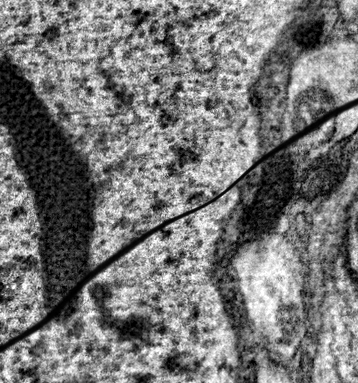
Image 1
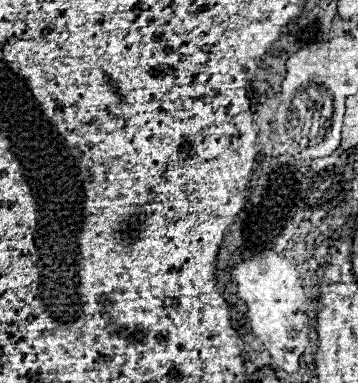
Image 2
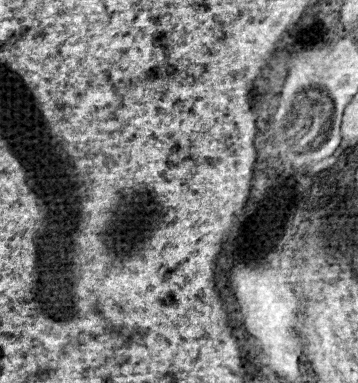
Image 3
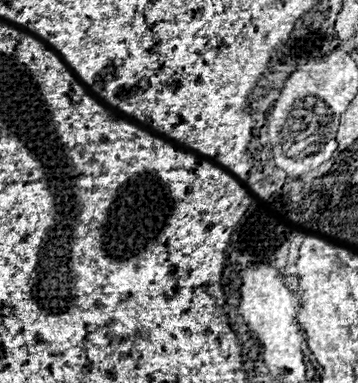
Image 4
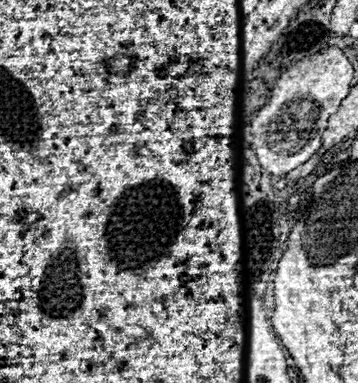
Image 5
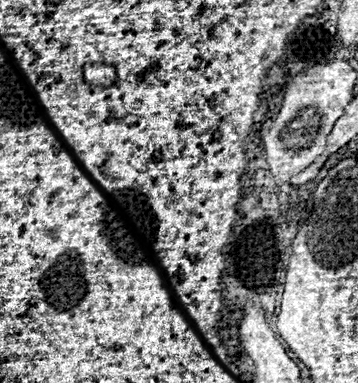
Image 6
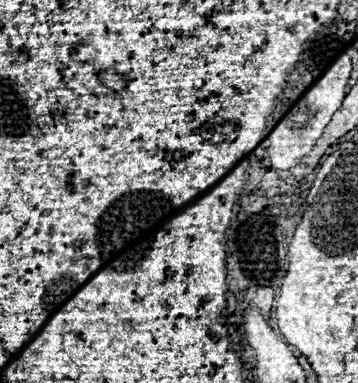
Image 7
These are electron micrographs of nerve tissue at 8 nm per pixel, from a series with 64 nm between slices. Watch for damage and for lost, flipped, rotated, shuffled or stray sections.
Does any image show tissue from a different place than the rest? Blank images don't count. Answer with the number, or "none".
none

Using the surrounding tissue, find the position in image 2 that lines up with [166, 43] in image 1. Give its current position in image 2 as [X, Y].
[162, 38]

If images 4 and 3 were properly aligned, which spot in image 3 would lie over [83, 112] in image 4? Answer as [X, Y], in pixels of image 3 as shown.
[75, 125]

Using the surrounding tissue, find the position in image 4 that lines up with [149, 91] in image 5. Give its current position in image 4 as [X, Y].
[127, 104]

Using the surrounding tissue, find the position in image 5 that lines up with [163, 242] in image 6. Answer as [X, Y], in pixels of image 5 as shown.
[189, 231]

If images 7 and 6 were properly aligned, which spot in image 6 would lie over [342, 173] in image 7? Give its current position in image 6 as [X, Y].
[341, 181]

